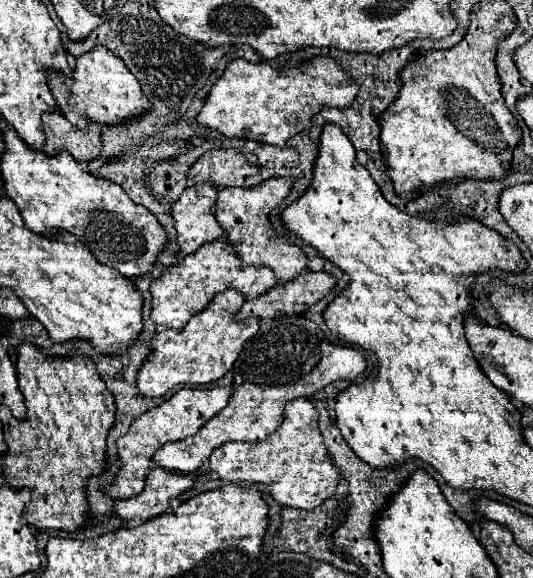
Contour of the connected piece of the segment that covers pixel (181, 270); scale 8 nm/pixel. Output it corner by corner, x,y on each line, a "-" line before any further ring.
221,237
199,251
187,255
181,265
169,267
167,273
163,273
159,279
153,281
151,285
151,295
153,295
153,309
151,309
151,319
159,327
173,327
173,329
183,329
189,319
197,313
201,313
211,299
225,291
225,289
237,289
245,293
247,299
253,299
255,295
263,295
269,291
273,285
277,285
275,273
265,267
265,265
245,265
237,253
233,251
231,243

